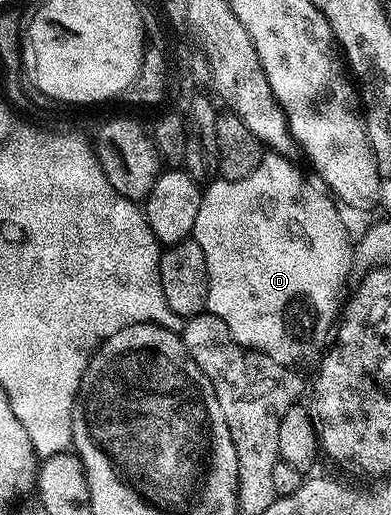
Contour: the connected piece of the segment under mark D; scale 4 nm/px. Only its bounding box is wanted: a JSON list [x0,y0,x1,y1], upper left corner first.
[191,152,354,367]

